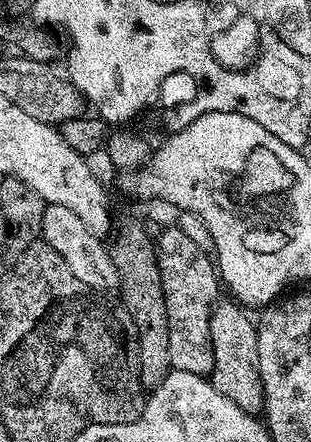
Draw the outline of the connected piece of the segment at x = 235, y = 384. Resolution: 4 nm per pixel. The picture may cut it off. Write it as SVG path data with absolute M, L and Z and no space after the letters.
M219 300L211 310L209 333L213 341L214 369L210 382L216 391L220 391L220 395L224 395L224 399L232 399L236 407L258 415L266 404L258 366L258 326L253 316L246 317L247 310L241 304L230 301Z

